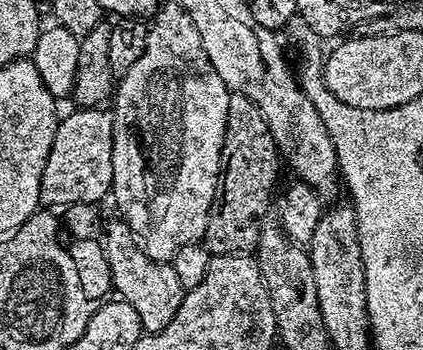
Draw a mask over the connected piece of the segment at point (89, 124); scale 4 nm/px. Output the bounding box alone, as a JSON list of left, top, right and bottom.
[40,106,114,210]

